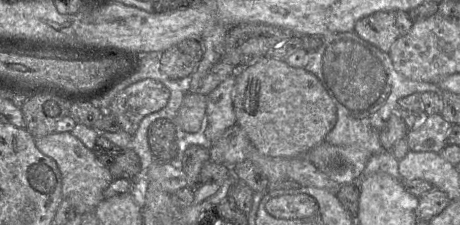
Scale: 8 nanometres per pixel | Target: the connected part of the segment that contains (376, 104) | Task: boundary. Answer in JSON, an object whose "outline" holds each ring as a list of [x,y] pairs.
{"outline":[[[353,31],[322,36],[321,46],[315,51],[308,52],[304,69],[318,78],[336,107],[336,124],[325,137],[325,142],[361,148],[372,155],[385,150],[380,144],[380,132],[388,118],[396,111],[400,98],[423,92],[441,92],[437,83],[413,81],[399,74],[393,68],[388,53],[364,41]]]}

